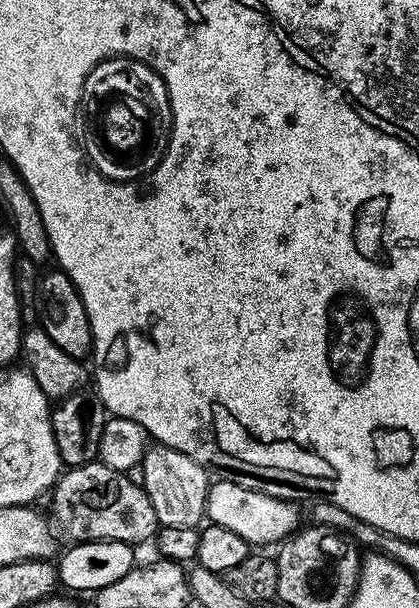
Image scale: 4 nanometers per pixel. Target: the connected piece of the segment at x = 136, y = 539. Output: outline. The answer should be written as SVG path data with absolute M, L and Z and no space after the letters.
M99 461L87 463L81 467L67 468L51 488L51 495L51 522L54 524L55 530L63 538L65 535L66 538L72 539L68 541L73 544L99 543L102 539L109 539L119 543L137 545L136 543L144 543L147 539L149 542L160 527L158 517L154 513L154 505L150 505L150 497L144 492L143 487L128 481L125 472L110 469Z

